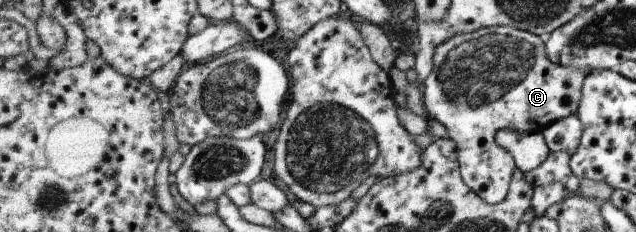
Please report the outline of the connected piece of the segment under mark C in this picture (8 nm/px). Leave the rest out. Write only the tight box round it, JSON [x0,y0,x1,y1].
[422,26,593,205]

